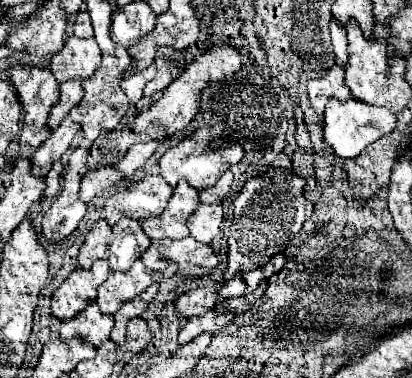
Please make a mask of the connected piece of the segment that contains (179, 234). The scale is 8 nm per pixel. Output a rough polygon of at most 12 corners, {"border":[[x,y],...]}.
{"border":[[184,182],[158,218],[142,222],[150,240],[180,240],[192,210],[198,190]]}

